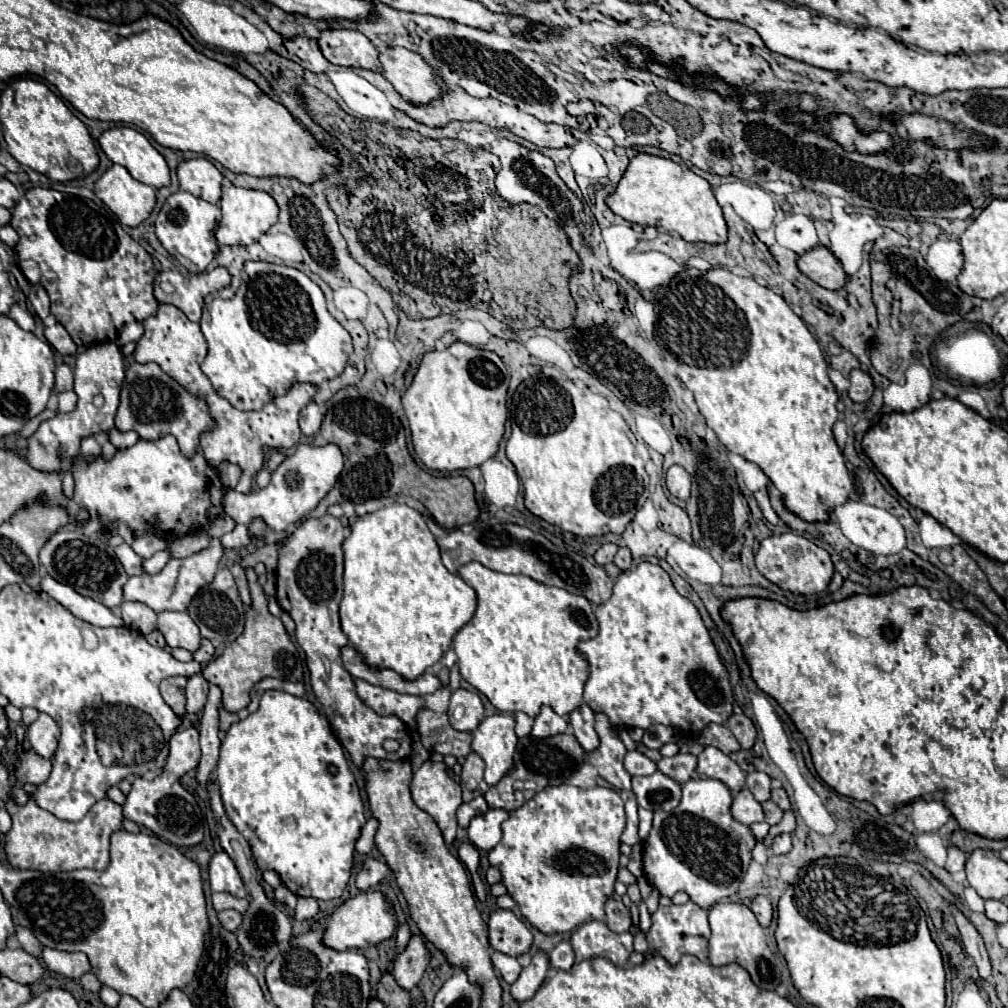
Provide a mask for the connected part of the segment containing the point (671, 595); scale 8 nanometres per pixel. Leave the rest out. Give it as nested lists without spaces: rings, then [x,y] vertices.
[[[643,561],[633,571],[621,571],[619,577],[615,579],[613,595],[603,605],[599,605],[595,609],[595,615],[597,615],[597,621],[599,621],[599,635],[595,639],[581,641],[577,645],[577,651],[587,659],[587,665],[589,665],[589,677],[585,681],[583,703],[587,703],[593,709],[593,713],[605,713],[607,719],[611,721],[611,725],[617,727],[617,729],[629,729],[629,727],[649,729],[655,723],[663,723],[663,725],[677,727],[687,737],[699,735],[699,731],[703,731],[709,725],[709,721],[711,723],[725,723],[729,719],[729,715],[733,713],[733,689],[731,689],[731,683],[729,683],[729,673],[727,673],[725,665],[719,659],[719,653],[717,653],[717,649],[711,641],[711,635],[709,635],[699,611],[695,609],[695,605],[689,599],[685,599],[683,595],[677,593],[677,589],[673,587],[669,575],[659,565]]]

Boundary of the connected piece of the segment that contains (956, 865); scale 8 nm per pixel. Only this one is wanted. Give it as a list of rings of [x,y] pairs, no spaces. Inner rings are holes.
[[[955,845],[947,847],[947,863],[945,863],[945,869],[949,873],[957,873],[957,871],[963,871],[963,867],[965,867],[965,853],[959,847],[955,847]]]

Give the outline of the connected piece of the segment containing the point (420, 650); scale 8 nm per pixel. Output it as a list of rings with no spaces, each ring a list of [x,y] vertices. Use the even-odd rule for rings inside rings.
[[[391,503],[375,513],[357,519],[343,543],[345,593],[341,601],[341,627],[349,643],[373,669],[393,669],[407,681],[415,681],[447,653],[453,635],[473,617],[477,597],[459,575],[445,569],[439,547],[423,515],[409,505]]]

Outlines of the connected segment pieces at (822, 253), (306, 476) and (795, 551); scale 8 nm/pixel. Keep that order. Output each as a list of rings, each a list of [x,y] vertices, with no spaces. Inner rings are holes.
[[[823,245],[801,255],[797,265],[803,275],[807,275],[811,281],[815,281],[817,285],[831,289],[831,291],[841,289],[847,281],[847,275],[843,271],[843,267],[839,265],[839,259]]]
[[[297,445],[295,453],[289,455],[273,473],[271,483],[265,489],[255,489],[251,495],[243,495],[237,491],[227,491],[223,499],[223,509],[237,523],[251,523],[253,519],[261,519],[269,529],[283,533],[289,531],[299,519],[303,519],[317,503],[329,493],[337,475],[343,471],[343,455],[337,445]]]
[[[785,533],[785,535],[773,535],[761,541],[759,551],[755,555],[755,563],[759,573],[769,579],[771,583],[779,585],[785,591],[799,593],[799,595],[813,595],[821,593],[827,589],[827,585],[833,579],[833,563],[831,557],[825,549],[817,547],[813,541],[795,535],[795,533]]]

